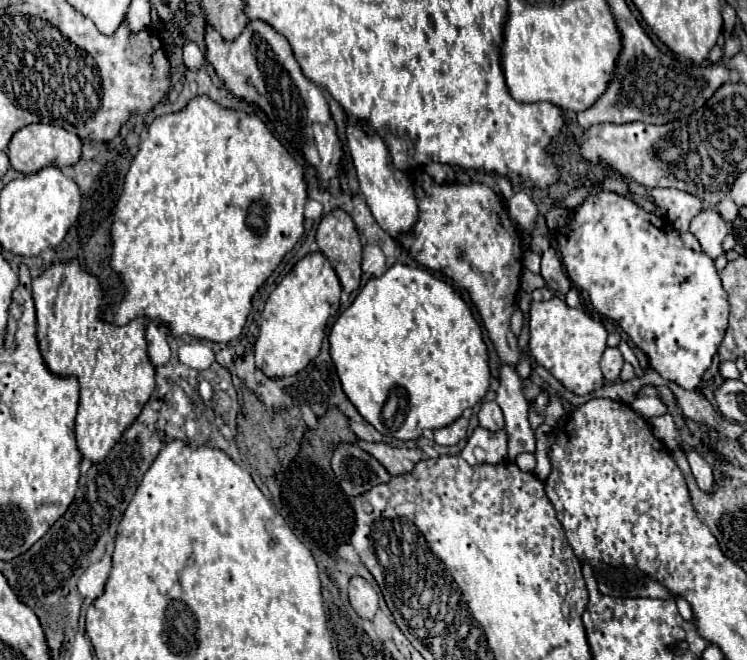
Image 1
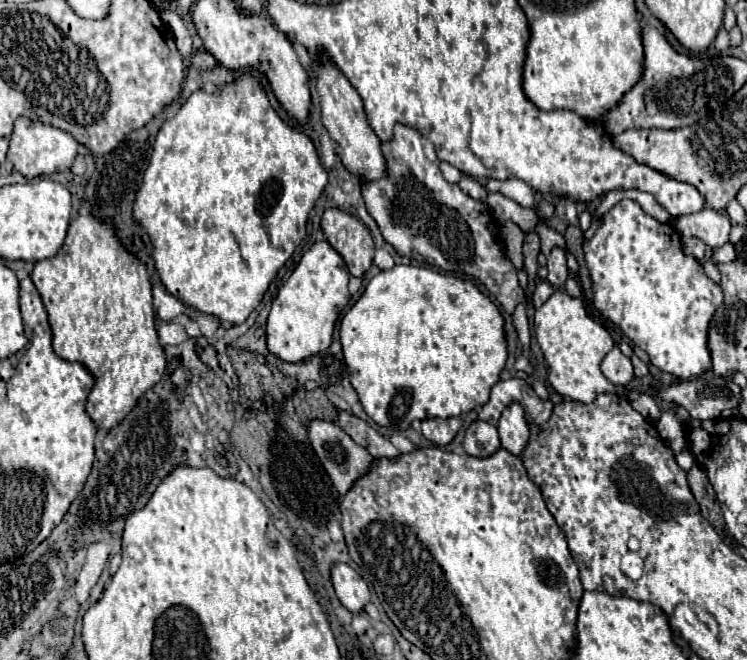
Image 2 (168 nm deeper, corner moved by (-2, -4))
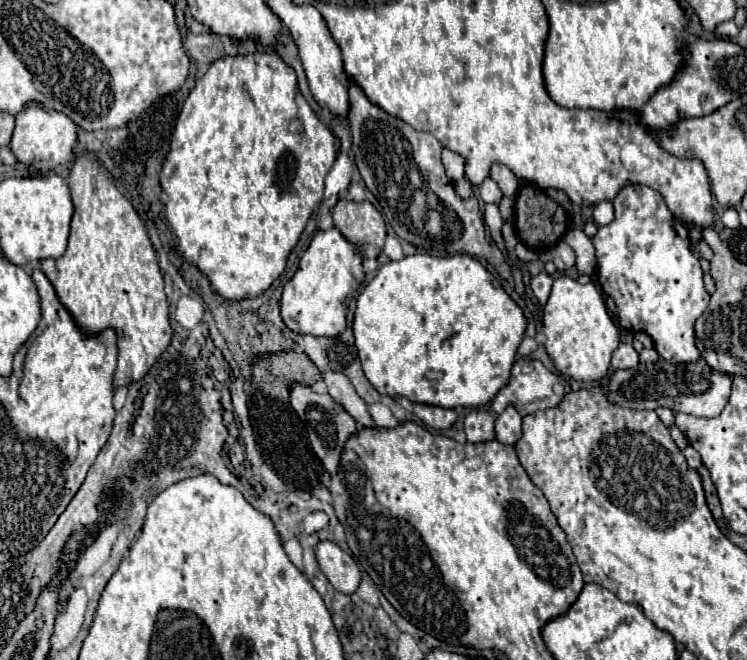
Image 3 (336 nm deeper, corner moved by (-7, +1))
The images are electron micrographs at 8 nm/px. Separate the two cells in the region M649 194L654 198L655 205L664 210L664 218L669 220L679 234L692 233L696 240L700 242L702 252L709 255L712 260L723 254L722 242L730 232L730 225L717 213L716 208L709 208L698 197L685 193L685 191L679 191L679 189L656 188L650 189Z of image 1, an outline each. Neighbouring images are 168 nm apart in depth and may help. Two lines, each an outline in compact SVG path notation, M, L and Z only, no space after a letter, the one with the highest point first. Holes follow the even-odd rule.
M650 189L655 205L665 212L665 217L679 234L689 232L690 222L701 210L707 207L701 199L679 191L679 189Z
M707 206L693 217L689 232L700 242L702 252L714 260L723 254L722 242L730 232L730 225L716 208Z

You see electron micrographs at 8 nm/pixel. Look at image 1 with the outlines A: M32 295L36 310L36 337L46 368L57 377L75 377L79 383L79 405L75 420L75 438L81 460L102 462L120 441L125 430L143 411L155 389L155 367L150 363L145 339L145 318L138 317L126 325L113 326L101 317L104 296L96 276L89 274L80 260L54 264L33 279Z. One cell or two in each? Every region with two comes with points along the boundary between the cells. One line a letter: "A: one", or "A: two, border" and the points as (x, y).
A: one

